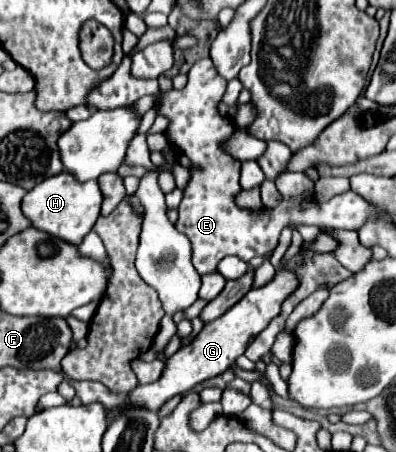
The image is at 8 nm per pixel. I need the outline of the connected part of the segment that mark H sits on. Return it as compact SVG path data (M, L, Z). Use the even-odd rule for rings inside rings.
M61 172L55 178L47 178L39 182L33 190L29 190L23 198L21 210L23 214L31 220L33 228L47 232L55 238L63 238L65 242L79 246L83 238L91 232L95 220L99 218L99 208L101 208L101 190L97 180L89 182L75 182L71 174Z

